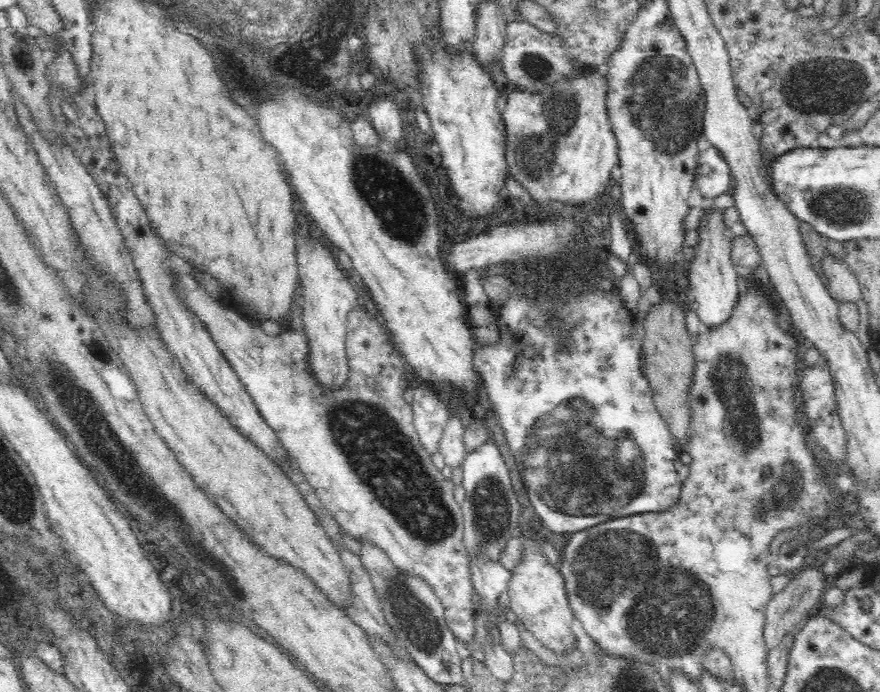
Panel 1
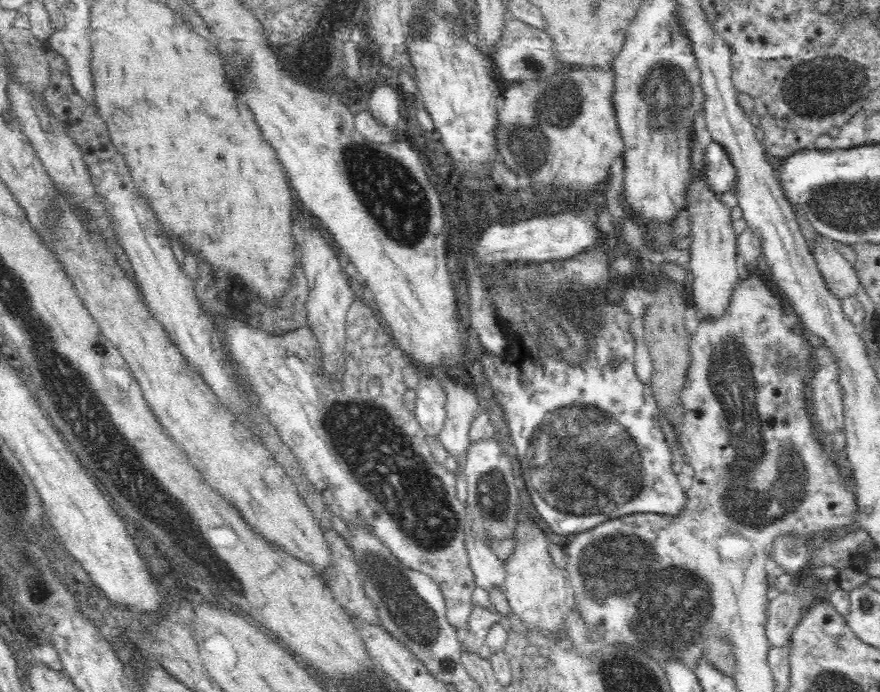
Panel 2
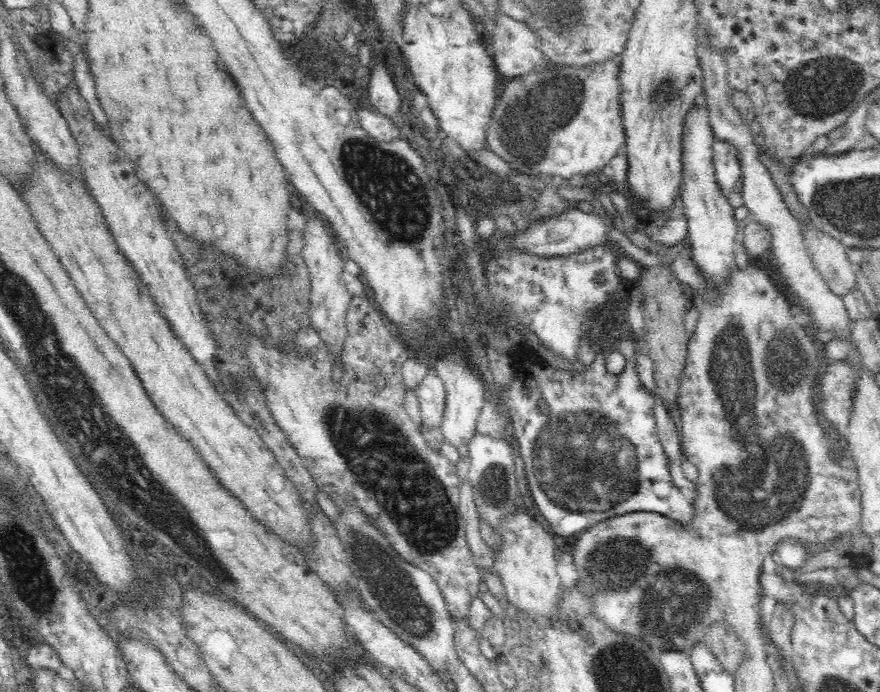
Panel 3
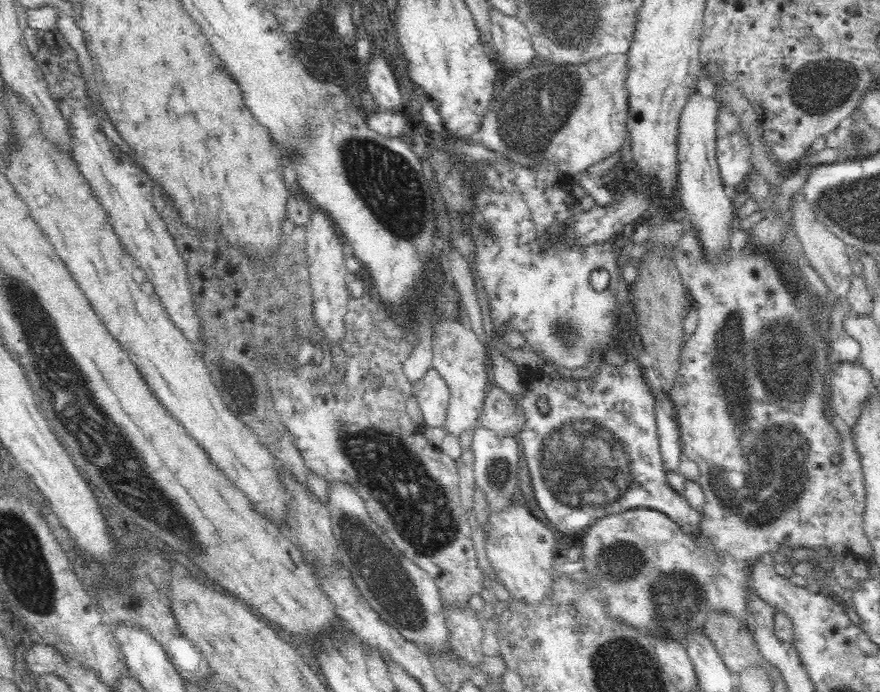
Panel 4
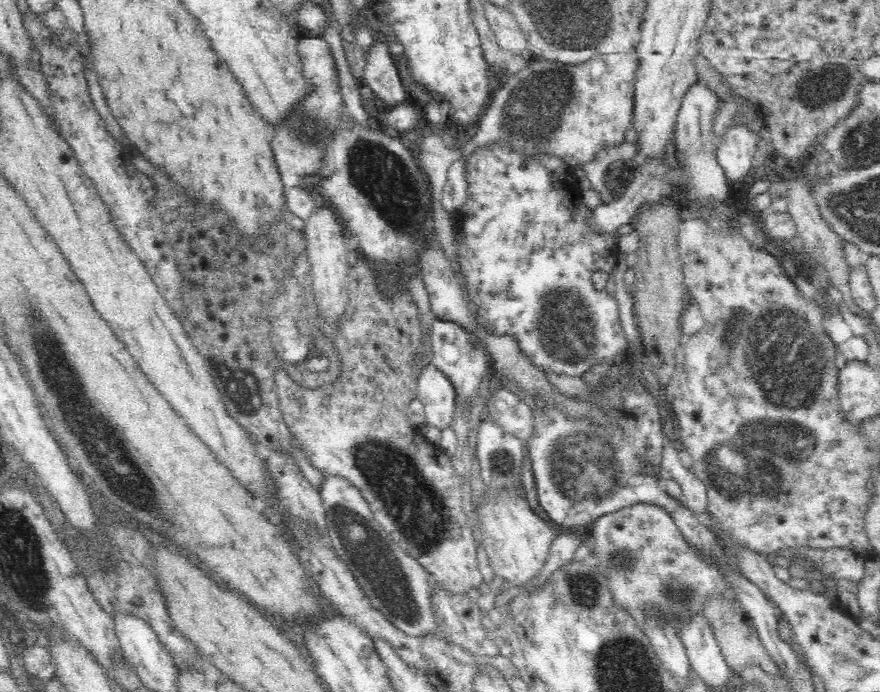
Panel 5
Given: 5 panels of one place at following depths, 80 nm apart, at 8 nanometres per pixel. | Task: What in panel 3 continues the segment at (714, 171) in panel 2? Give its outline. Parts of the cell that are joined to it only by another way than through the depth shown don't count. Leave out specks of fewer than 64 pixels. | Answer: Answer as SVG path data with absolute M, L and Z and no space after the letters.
M716 137L714 153L714 165L716 165L718 182L722 187L723 195L732 198L732 194L735 194L736 182L740 182L740 178L744 176L742 151L734 143Z

